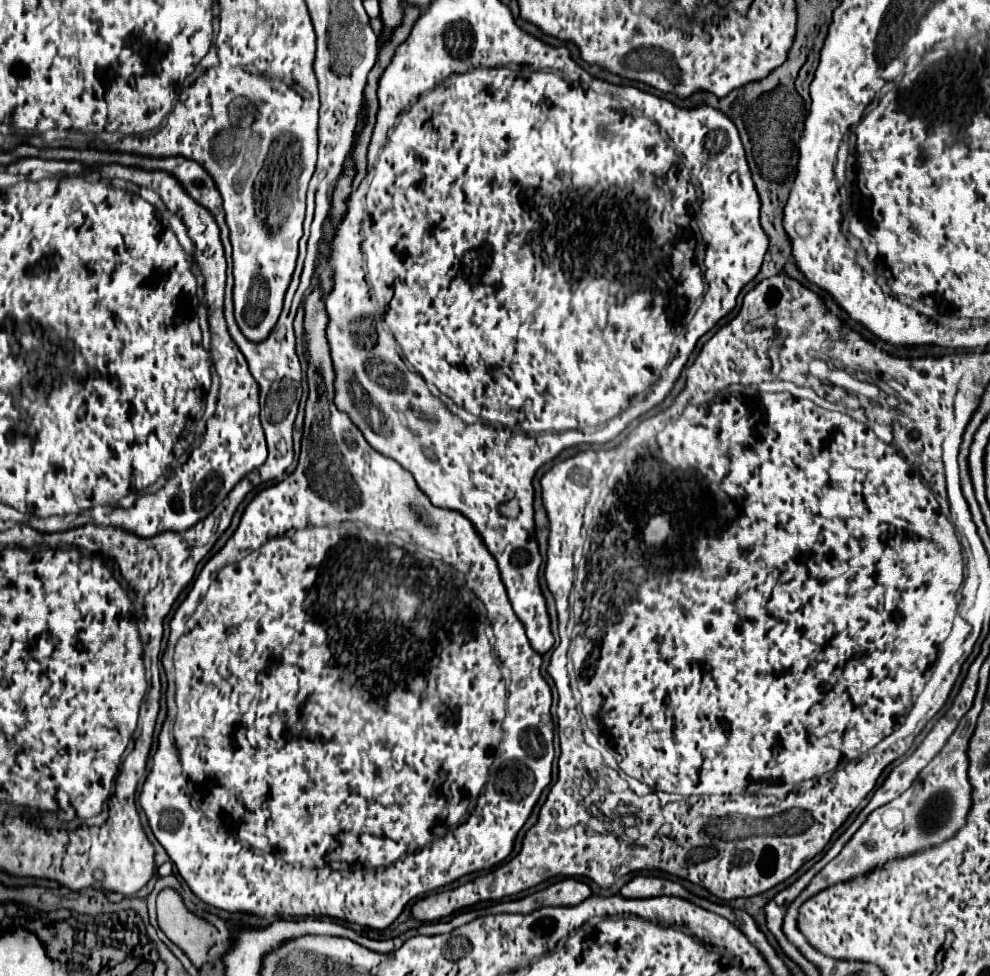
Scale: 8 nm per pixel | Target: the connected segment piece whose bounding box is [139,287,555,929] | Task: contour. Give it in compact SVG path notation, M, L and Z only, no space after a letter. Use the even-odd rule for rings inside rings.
M313 287L313 289L311 289L311 293L309 293L309 295L307 295L307 299L305 299L305 335L307 335L307 343L309 343L309 353L307 353L307 359L309 359L309 369L307 369L307 377L309 377L309 399L307 399L307 407L305 407L305 433L303 433L303 445L301 445L301 457L299 457L299 465L297 465L297 469L295 469L295 471L293 471L293 473L291 473L291 475L287 475L287 477L285 477L285 479L283 479L283 481L281 481L281 483L277 483L277 485L271 485L271 487L267 487L267 489L263 489L263 491L261 491L261 493L259 493L259 495L255 495L255 499L253 499L253 501L251 501L251 503L249 503L249 505L247 505L247 507L245 507L245 511L243 511L243 517L241 517L241 523L239 523L239 527L237 527L237 531L235 531L235 533L233 533L233 537L231 537L231 539L229 539L229 541L227 541L227 543L225 543L225 545L223 545L223 547L221 547L221 549L219 549L219 551L217 551L217 553L215 553L215 555L213 555L213 557L211 557L211 559L209 559L209 561L207 561L207 563L205 563L205 567L203 567L203 569L201 569L201 573L199 573L199 577L197 577L197 579L195 579L195 583L193 583L193 587L191 587L191 591L189 591L189 593L188 593L188 595L187 595L187 597L185 597L185 601L183 601L183 603L181 603L181 605L179 605L179 607L178 607L178 608L177 608L177 611L175 611L175 613L174 613L174 615L173 615L173 618L172 618L172 619L171 619L171 621L170 621L170 623L169 623L169 625L170 625L170 636L169 636L169 639L168 639L168 644L167 644L167 647L166 647L166 649L165 649L165 651L164 651L164 654L163 654L163 656L162 656L162 658L161 658L161 663L162 663L162 665L163 665L163 666L164 666L164 669L165 669L165 671L166 671L166 676L167 676L167 680L168 680L168 688L167 688L167 692L166 692L166 696L167 696L167 705L168 705L168 714L167 714L167 718L166 718L166 721L165 721L165 722L164 722L164 724L163 724L163 727L162 727L162 730L161 730L161 732L160 732L160 735L159 735L159 738L158 738L158 747L157 747L157 753L155 753L155 757L153 757L153 769L151 769L151 773L149 773L149 775L147 775L147 779L145 779L145 783L143 783L143 793L141 793L141 797L147 797L147 799L139 799L139 803L141 803L141 807L143 807L143 811L145 811L145 815L147 815L147 821L149 821L149 825L151 825L151 829L153 829L153 835L155 835L155 837L157 837L157 841L159 841L159 843L161 843L161 845L163 845L163 849L165 849L165 851L167 851L167 855L169 855L169 857L171 857L171 861L173 861L173 863L175 863L175 867L177 867L177 871L179 871L179 875L181 875L181 877L183 877L183 879L185 879L185 883L187 883L187 885L189 885L189 889L191 889L191 891L193 891L193 895L195 895L195 897L197 897L197 899L201 899L201 901L203 901L203 903L207 903L207 905L211 905L211 907L217 907L217 909L223 909L223 911L229 911L229 913L249 913L249 915L255 915L255 917L259 917L259 919L267 919L267 917L277 917L277 919L287 919L287 921L291 921L291 919L311 919L311 917L331 917L331 919L343 919L343 921L349 921L349 923L357 923L357 925L365 925L365 927L371 927L371 929L387 929L387 927L389 927L389 925L391 925L391 923L393 923L393 921L395 921L395 919L397 919L397 917L399 917L399 913L401 913L401 911L403 911L403 907L405 907L405 905L407 905L407 903L409 903L409 901L411 901L411 899L417 899L417 897L423 897L423 895L429 895L429 893L431 893L431 891L437 891L437 889L441 889L441 887L445 887L445 885L449 885L449 883L453 883L453 881L457 881L457 879L459 879L459 877L465 877L465 875L469 875L469 873L475 873L475 871L485 871L485 869L493 869L493 867L495 867L495 865L499 865L499 863L501 863L501 861L505 861L505 859L507 859L507 857L509 857L509 855L511 855L511 851L513 851L513 847L515 847L515 839L517 839L517 835L519 835L519 831L521 831L521 829L523 829L523 825L525 825L525 823L527 823L527 819L529 819L529 817L531 817L531 813L533 813L533 807L535 807L535 805L537 805L537 801L539 801L539 797L541 797L541 793L543 793L543 789L545 789L545 787L547 787L547 785L549 785L549 783L551 783L551 763L553 763L553 755L555 755L555 751L553 751L553 719L551 719L551 689L549 689L549 685L547 685L547 681L545 681L545 679L543 679L543 677L541 677L541 655L539 655L539 653L537 653L537 651L535 651L535 649L533 649L533 647L531 647L531 645L529 645L529 639L527 639L527 635L525 635L525 627L523 627L523 623L521 623L521 621L519 621L519 619L517 619L517 615L515 615L515 611L513 611L513 607L511 607L511 603L509 603L509 597L507 597L507 593L505 593L505 585L503 585L503 581L501 581L501 575L499 575L499 569L497 569L497 563L495 563L495 559L493 559L493 557L491 557L491 553L489 553L489 551L487 551L487 547L485 547L485 543L483 543L483 539L481 539L481 535L479 535L479 531L477 531L477 529L475 529L475 525L473 525L473 523L471 523L471 521L469 521L469 519L467 519L467 517L465 517L465 515L461 515L461 513L459 513L459 511L451 511L451 509L441 509L441 507L437 507L437 505L433 505L433 503L431 503L431 501L429 501L429 497L427 497L427 495L423 495L423 491L421 491L421 489L419 489L419 487L417 487L417 485L415 485L415 481L413 481L413 479L411 479L411 475L409 475L409 473L407 473L407 471L405 471L405 469L403 469L403 467L401 467L401 465L399 465L399 463L395 463L395 461L393 461L393 459L389 459L389 457L385 457L385 455L381 455L381 453L377 453L377 451L375 451L375 449L371 449L371 447L369 447L369 443L367 443L367 441L365 441L365 437L363 437L363 433L361 433L361 431L359 431L359 429L357 429L357 427L355 427L355 425L353 425L353 423L351 423L351 419L349 419L349 415L347 415L347 413L341 413L341 411L339 411L339 409L337 409L337 407L335 407L335 403L333 403L333 391L335 391L335 389L333 389L333 365L331 365L331 357L329 357L329 345L327 345L327 339L325 339L325 325L327 325L327 313L325 313L325 303L323 303L323 301L325 301L325 297L323 297L323 295L321 295L321 291L319 291L319 287ZM407 531L411 531L411 533L427 533L427 539L425 539L425 543L427 543L427 545L425 545L425 547L427 547L427 549L423 549L423 555L421 555L421 547L419 547L419 545L417 545L417 543L413 543L413 541L411 541L411 539L409 539L409 537L401 537L401 535L409 535L409 533L407 533ZM487 619L489 619L489 621L491 621L491 625L493 625L493 633L495 633L495 637L497 637L497 643L495 643L495 651L497 651L497 653L499 653L499 657L501 657L501 659L503 659L503 661L505 661L505 665L507 665L507 667L509 667L509 671L511 671L511 683L509 683L509 699L507 699L507 685L505 685L505 677L503 677L503 673L501 673L501 665L499 665L499 659L497 659L497 655L495 655L495 651L493 651L493 645L491 645L491 643L489 643L489 639L487 639L487 635L485 635L485 623L487 623ZM495 753L497 753L497 759L501 759L501 757L515 757L515 759L517 759L517 761L505 761L505 763L503 763L503 761L501 761L501 763L497 763L497 765L495 765L495 763L493 763L493 759L495 759Z

